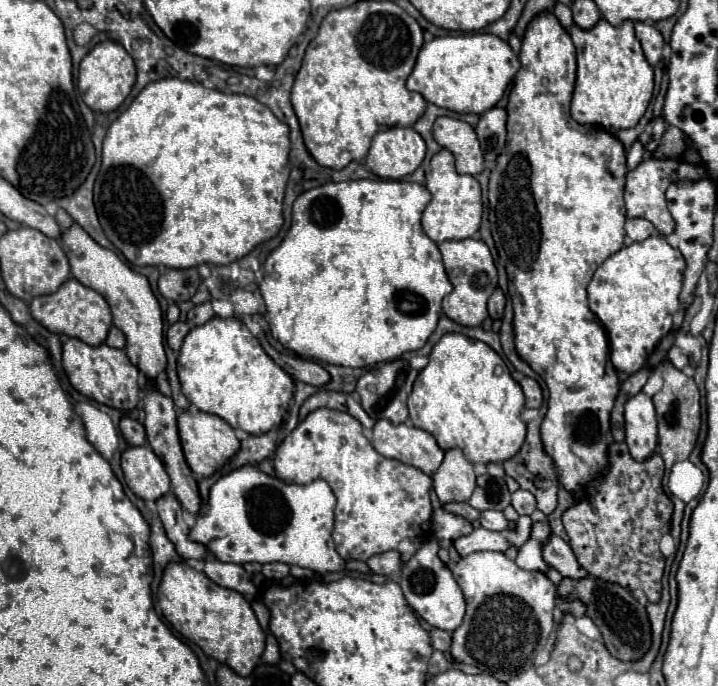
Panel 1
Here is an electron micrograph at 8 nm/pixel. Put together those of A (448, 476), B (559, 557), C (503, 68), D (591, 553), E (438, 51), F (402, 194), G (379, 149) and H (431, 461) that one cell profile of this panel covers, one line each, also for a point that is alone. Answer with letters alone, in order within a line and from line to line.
A
B
C E
D
F
G
H

